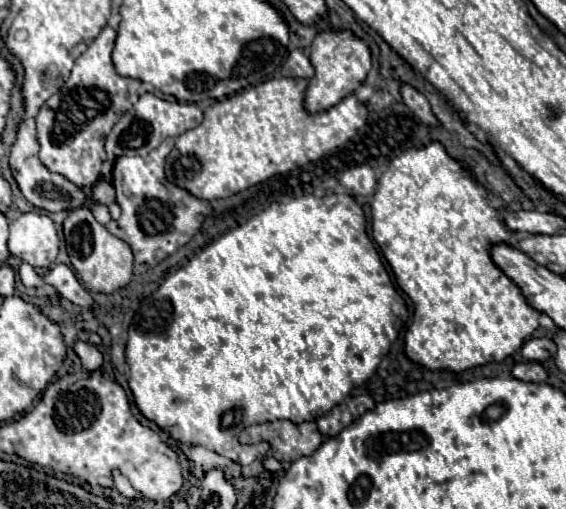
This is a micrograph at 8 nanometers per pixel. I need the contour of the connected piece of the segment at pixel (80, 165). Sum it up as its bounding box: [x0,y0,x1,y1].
[37,28,139,224]

